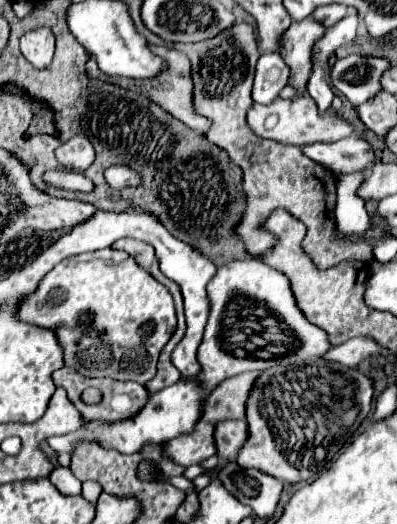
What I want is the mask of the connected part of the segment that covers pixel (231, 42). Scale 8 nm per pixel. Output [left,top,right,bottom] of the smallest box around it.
[176,18,372,270]

